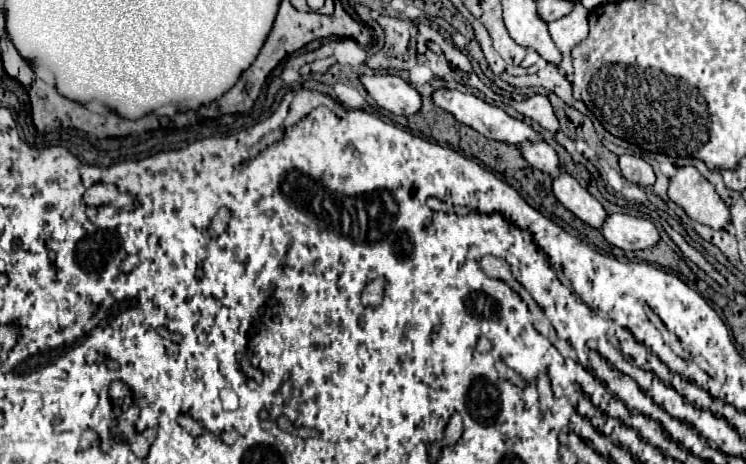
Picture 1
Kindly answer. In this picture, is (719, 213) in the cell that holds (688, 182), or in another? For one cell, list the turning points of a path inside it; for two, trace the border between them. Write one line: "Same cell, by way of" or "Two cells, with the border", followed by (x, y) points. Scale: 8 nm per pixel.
Same cell, by way of (697, 204)

